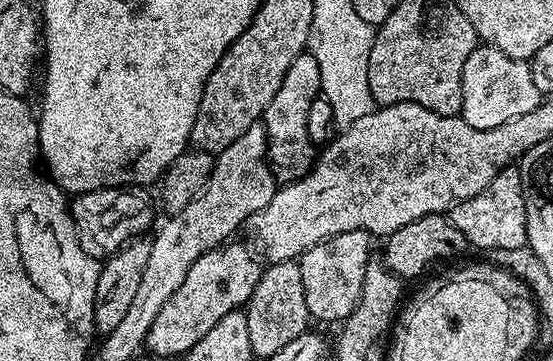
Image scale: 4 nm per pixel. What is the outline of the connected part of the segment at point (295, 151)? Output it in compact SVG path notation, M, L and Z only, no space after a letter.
M310 53L298 55L285 72L281 89L265 109L261 120L267 130L267 164L271 166L276 180L280 184L292 183L310 173L317 158L316 144L312 143L307 132L307 114L309 105L321 95L321 68L317 57Z

